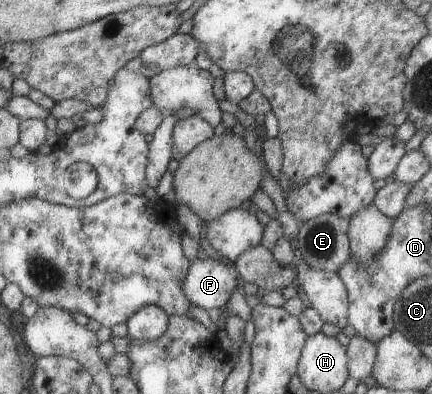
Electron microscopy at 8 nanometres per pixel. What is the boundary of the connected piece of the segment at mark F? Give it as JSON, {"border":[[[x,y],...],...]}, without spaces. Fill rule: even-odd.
{"border":[[[194,259],[182,279],[182,293],[191,304],[204,310],[220,309],[235,291],[238,277],[235,264]]]}

